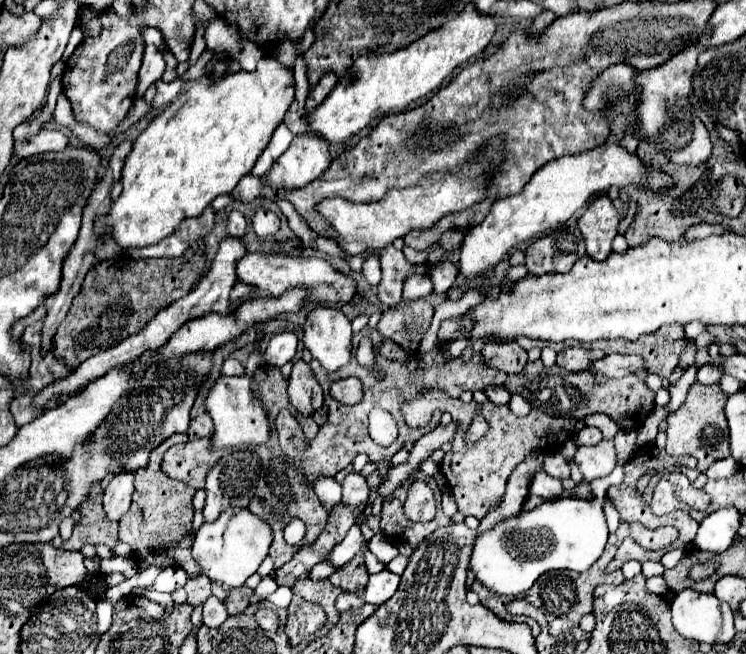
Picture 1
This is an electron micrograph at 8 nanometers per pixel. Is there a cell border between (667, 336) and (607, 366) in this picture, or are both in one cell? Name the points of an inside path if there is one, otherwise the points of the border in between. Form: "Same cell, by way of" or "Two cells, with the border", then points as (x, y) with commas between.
Two cells, with the border (606, 355), (632, 353), (638, 354), (643, 359), (643, 362), (646, 364), (646, 371), (648, 374)

